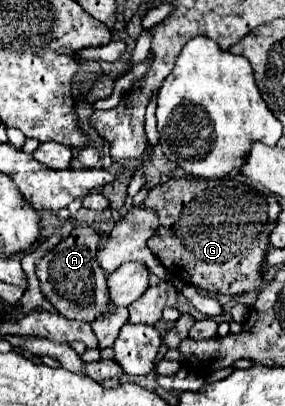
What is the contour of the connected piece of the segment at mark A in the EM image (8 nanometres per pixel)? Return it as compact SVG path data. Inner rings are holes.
M89 226L73 228L71 236L51 248L35 266L43 296L53 306L53 310L57 310L65 318L93 322L101 312L107 310L107 276L97 262L99 240L101 236Z

